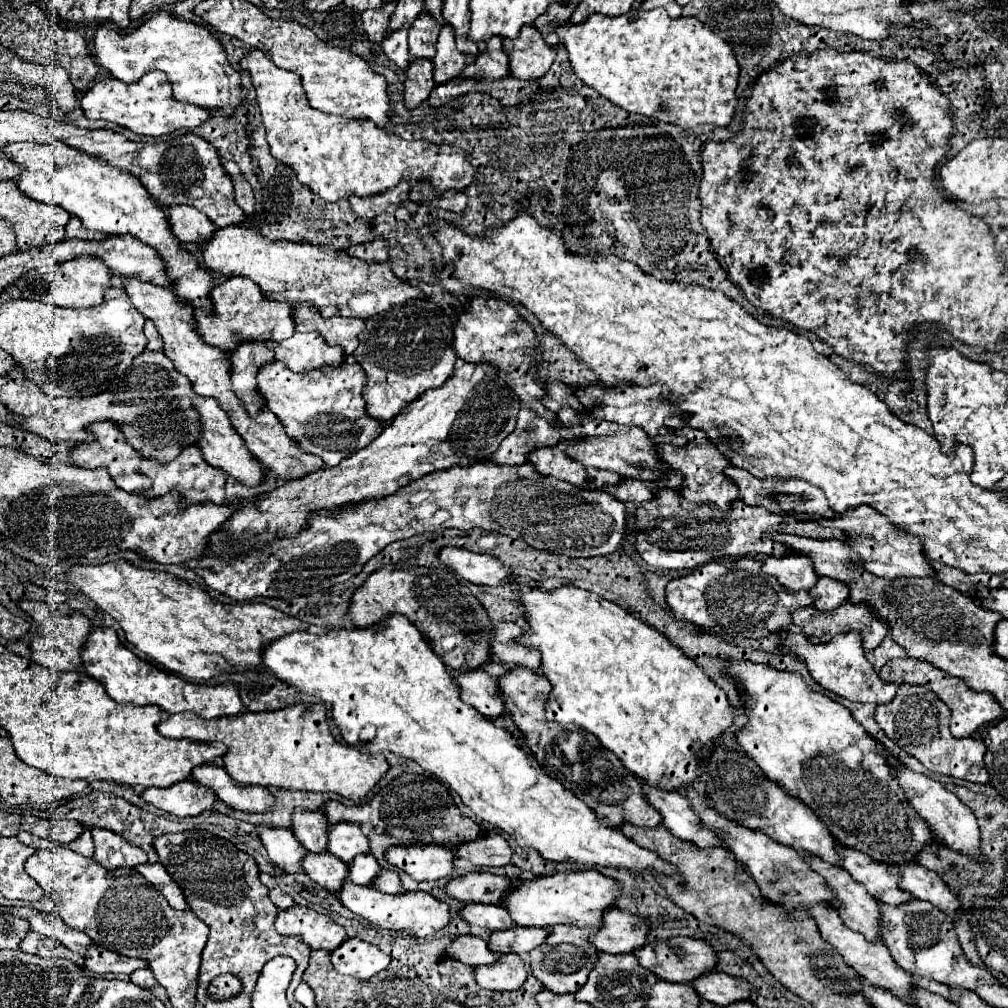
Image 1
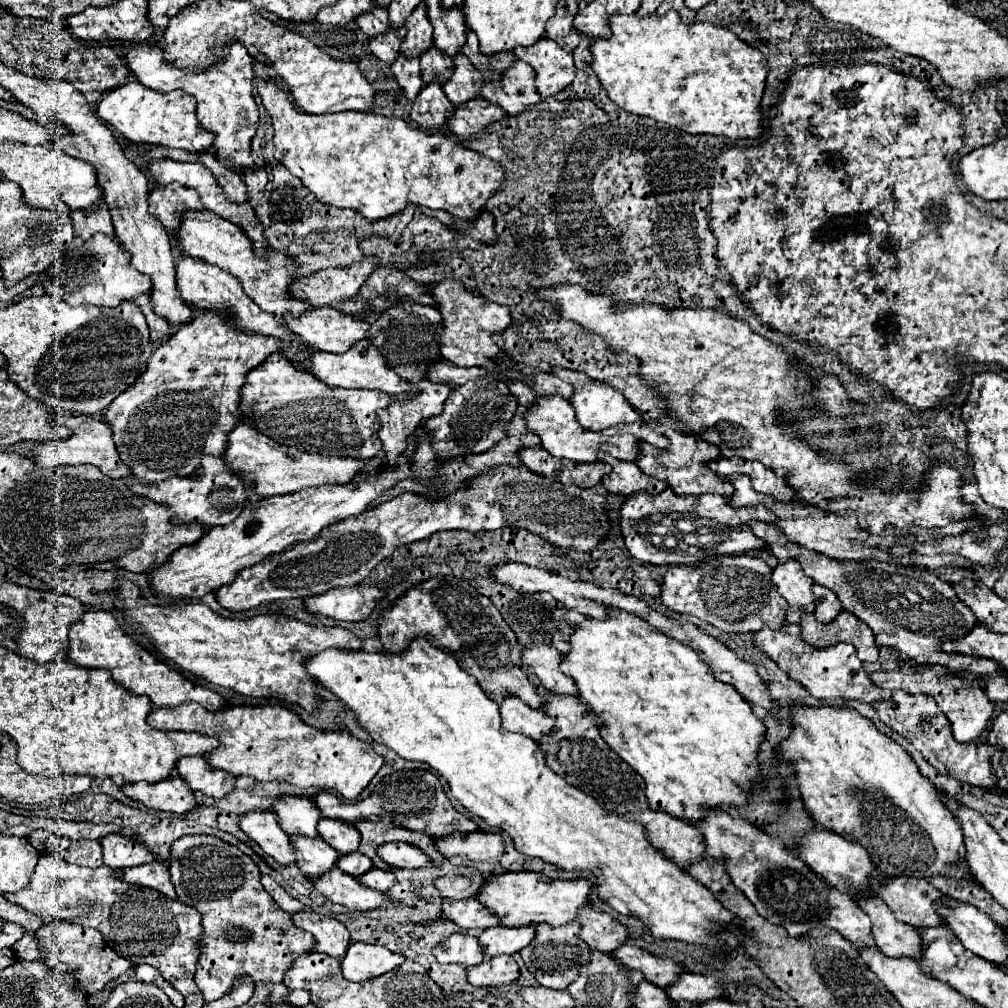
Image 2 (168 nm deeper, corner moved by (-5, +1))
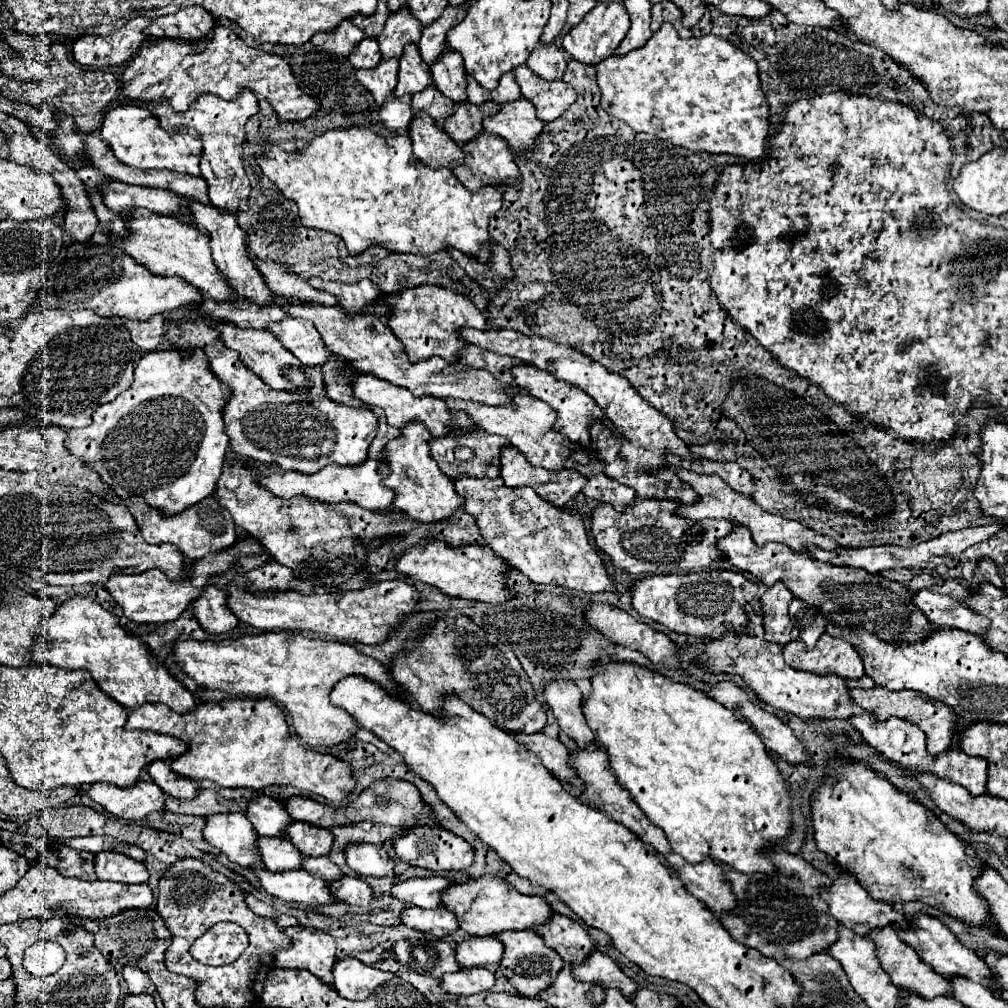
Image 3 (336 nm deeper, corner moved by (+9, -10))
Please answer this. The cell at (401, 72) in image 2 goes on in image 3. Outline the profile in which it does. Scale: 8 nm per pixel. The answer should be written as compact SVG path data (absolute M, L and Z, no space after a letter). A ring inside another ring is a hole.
M405 96L405 100L397 100L397 98L389 100L389 104L385 104L385 108L381 108L381 122L393 134L407 132L411 118L413 118L411 96Z

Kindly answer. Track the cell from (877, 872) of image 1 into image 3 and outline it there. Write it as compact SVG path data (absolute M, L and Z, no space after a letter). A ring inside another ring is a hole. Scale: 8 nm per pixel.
M923 914L919 918L911 918L909 924L913 924L913 932L897 932L897 934L905 944L913 946L913 950L921 956L921 960L929 964L937 974L945 976L947 980L955 976L965 976L973 982L981 982L985 988L993 992L999 990L999 984L993 980L993 972L989 970L989 966L975 952L969 952L969 948L961 948L961 944L957 944L957 938L949 932L949 928L945 928L945 924L941 924L941 920Z

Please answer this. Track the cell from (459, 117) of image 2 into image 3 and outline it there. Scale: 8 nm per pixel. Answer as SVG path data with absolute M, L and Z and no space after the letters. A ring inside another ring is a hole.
M481 132L481 136L477 136L475 140L471 140L469 144L463 146L465 152L465 160L461 164L461 168L453 168L453 174L465 184L465 188L469 192L477 192L483 186L515 186L519 190L519 182L521 182L521 172L515 164L515 156L509 148L509 144L505 144L505 140L501 140L499 136L491 136Z

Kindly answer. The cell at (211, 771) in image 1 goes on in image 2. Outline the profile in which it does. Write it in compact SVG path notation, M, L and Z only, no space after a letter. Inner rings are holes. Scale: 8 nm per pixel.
M183 757L177 773L191 785L195 793L209 797L227 797L235 789L235 777L223 769L215 769L203 757Z

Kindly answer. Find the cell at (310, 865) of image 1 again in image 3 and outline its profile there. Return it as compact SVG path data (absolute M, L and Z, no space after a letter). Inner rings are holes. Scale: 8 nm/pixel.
M259 836L257 838L257 848L261 852L261 860L267 870L271 872L285 872L293 868L301 868L303 854L297 852L291 840L281 838L281 836Z

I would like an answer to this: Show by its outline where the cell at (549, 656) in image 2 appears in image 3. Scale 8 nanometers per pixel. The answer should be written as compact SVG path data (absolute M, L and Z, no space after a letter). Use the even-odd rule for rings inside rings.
M549 682L545 688L545 700L549 708L553 710L555 718L559 720L561 730L577 742L579 748L585 748L593 742L597 742L595 734L587 726L587 720L583 716L581 704L585 700L581 688L573 682Z

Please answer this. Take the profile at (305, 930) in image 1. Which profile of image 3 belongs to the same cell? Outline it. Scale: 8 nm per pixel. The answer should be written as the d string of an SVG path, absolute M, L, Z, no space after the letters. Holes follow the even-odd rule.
M293 926L285 934L291 940L289 948L281 948L273 954L275 966L279 968L305 968L313 972L323 984L333 984L333 966L335 966L335 940L333 936L315 930Z

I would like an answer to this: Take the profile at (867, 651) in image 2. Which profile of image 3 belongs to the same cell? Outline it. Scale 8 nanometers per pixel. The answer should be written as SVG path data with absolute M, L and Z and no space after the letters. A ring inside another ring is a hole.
M823 634L811 650L805 648L801 640L789 642L783 648L783 658L791 668L819 676L835 674L845 680L857 680L863 676L863 664L857 650L849 642L829 634Z

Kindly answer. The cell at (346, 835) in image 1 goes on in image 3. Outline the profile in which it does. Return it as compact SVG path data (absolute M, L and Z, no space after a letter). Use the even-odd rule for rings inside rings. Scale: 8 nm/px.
M291 820L285 828L285 836L297 846L297 850L305 856L327 856L333 844L333 834L325 828L317 828L313 824Z

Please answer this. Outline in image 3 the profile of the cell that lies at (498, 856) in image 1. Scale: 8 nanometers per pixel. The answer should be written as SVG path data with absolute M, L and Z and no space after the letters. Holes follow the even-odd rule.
M415 826L403 830L399 836L393 840L395 854L401 862L415 866L415 868L425 868L425 870L467 870L473 862L473 848L457 834L439 828L439 826Z

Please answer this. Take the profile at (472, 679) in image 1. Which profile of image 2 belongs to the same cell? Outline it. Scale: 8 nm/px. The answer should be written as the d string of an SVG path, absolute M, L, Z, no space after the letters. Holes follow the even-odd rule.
M503 695L499 703L499 711L501 711L503 727L507 731L523 733L535 741L539 741L543 733L549 733L553 729L551 717L547 717L539 709L531 709L525 701L521 701L515 695Z

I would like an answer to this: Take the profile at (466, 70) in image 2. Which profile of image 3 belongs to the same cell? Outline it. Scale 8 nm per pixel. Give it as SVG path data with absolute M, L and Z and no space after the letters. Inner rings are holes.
M469 102L455 104L455 112L449 120L445 120L443 130L455 140L457 146L463 146L483 132L483 118L493 116L499 110L501 106L495 102L487 102L483 106L473 106Z

